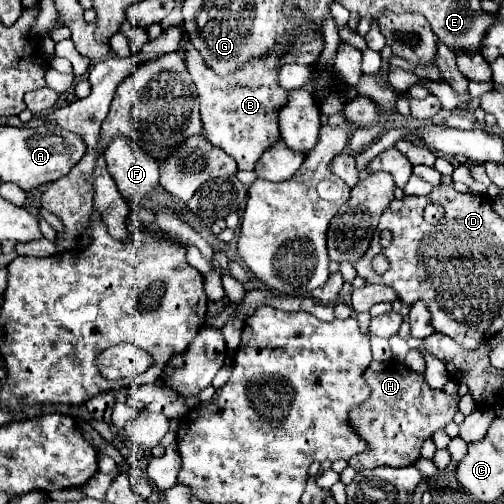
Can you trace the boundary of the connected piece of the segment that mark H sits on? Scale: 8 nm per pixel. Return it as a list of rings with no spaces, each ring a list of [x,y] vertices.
[[[374,360],[364,372],[364,380],[370,386],[370,398],[354,406],[348,414],[352,430],[366,442],[366,450],[348,460],[354,470],[376,468],[384,464],[394,468],[412,464],[420,456],[424,440],[452,422],[454,414],[458,412],[458,396],[432,390],[422,374],[408,370],[404,364],[394,364],[394,360]]]

